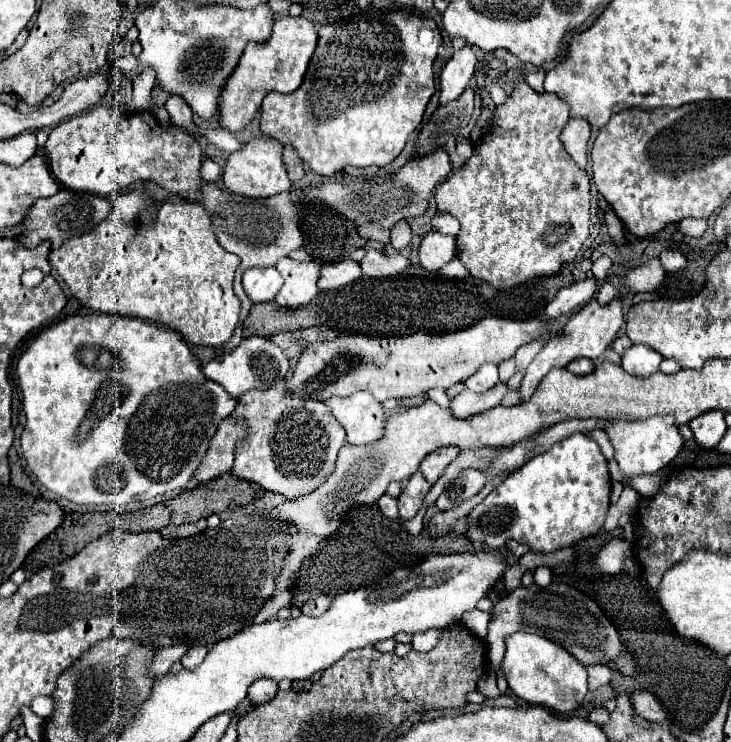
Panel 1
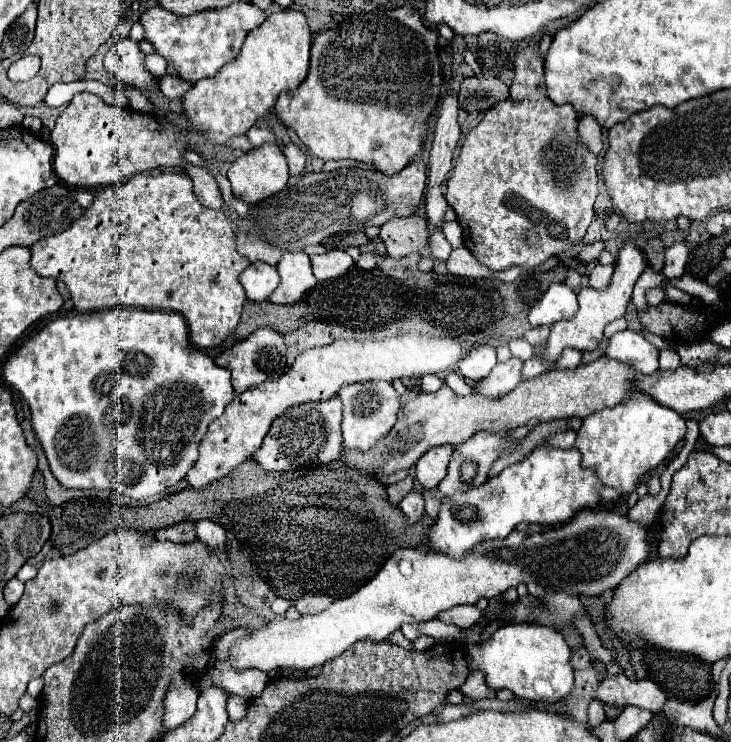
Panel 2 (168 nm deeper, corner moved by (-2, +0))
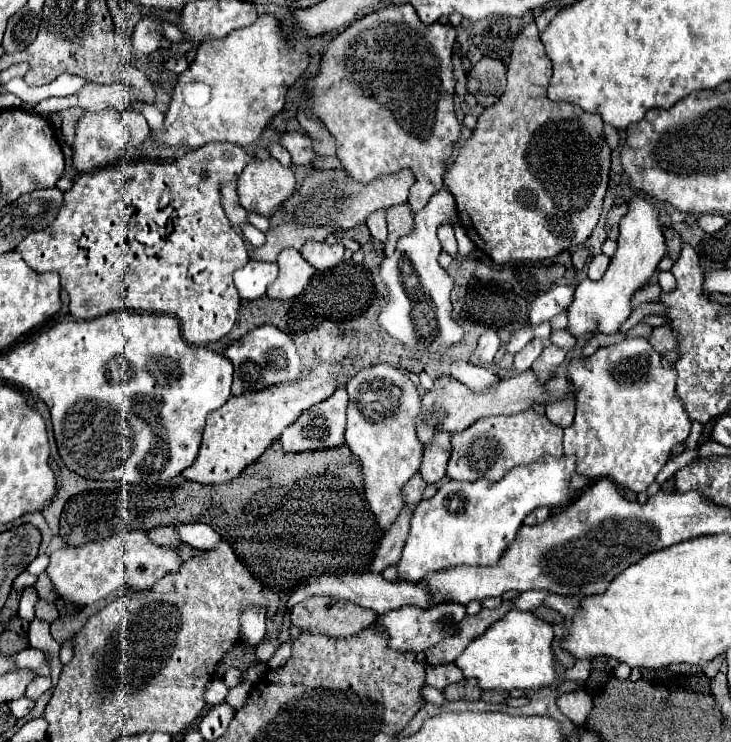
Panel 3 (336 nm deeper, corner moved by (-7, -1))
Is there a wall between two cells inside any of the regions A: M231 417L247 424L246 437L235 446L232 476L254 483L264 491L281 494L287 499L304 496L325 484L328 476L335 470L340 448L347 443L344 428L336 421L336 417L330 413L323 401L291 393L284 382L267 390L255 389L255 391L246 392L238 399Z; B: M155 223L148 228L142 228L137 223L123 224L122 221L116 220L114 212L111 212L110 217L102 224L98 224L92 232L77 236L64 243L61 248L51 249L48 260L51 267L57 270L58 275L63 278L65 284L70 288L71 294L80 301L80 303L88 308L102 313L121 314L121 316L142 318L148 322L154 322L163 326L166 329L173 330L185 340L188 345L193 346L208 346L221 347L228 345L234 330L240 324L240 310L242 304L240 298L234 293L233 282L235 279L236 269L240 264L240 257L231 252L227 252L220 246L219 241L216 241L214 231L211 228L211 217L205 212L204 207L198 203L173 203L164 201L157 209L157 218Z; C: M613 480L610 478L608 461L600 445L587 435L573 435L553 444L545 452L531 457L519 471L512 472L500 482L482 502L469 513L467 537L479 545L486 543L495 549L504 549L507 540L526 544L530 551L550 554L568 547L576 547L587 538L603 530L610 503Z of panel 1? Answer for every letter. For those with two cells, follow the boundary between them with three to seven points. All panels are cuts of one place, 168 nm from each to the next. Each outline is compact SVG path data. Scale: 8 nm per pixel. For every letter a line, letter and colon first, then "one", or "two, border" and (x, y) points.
A: one
B: one
C: one

